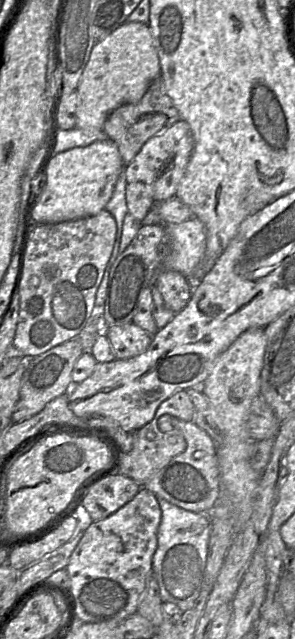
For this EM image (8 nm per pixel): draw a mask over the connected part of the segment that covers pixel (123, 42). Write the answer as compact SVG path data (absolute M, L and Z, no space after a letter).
M125 22L103 40L97 42L80 78L77 128L102 129L109 114L116 108L137 103L149 85L161 75L154 38L147 24Z

